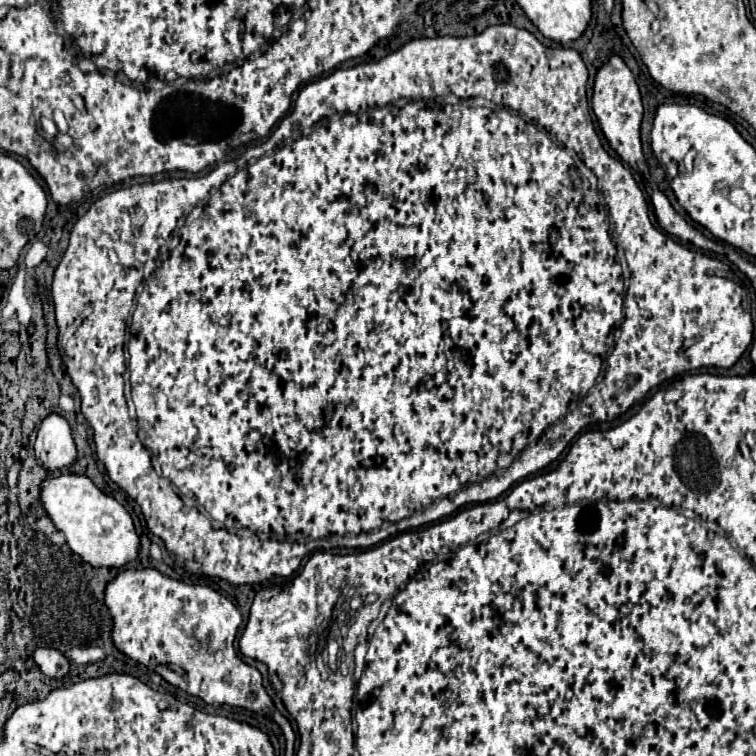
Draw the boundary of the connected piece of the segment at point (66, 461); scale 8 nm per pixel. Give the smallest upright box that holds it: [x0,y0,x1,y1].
[36,414,76,472]

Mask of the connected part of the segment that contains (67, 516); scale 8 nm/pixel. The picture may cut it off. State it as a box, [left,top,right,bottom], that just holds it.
[40,472,140,568]

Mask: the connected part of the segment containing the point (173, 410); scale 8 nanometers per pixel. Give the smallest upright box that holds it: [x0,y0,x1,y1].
[52,24,754,584]

